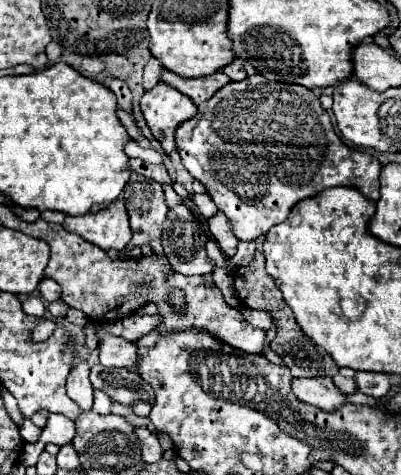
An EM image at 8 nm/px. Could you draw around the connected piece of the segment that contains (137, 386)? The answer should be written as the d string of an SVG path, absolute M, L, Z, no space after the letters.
M102 364L92 366L90 382L94 388L104 390L114 402L132 408L138 416L148 416L154 390L132 370L128 368L104 368Z

